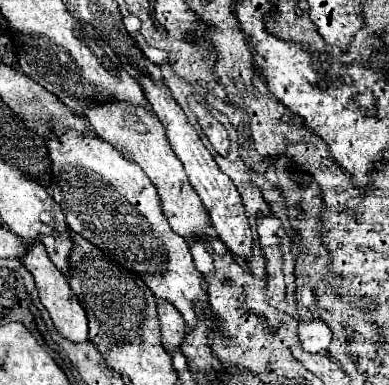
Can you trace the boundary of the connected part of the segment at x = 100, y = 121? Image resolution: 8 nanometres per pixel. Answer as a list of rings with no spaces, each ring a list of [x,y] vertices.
[[[107,101],[103,105],[89,107],[85,111],[85,119],[89,121],[91,129],[99,137],[115,143],[115,147],[119,147],[119,151],[123,151],[125,159],[137,163],[147,173],[147,177],[151,179],[151,183],[157,189],[157,195],[161,199],[161,209],[171,225],[171,229],[185,239],[191,235],[201,237],[203,229],[209,223],[209,215],[205,213],[201,199],[197,197],[195,189],[191,187],[183,165],[179,163],[177,155],[173,153],[159,119],[151,111],[147,111],[143,107],[135,107],[127,101],[121,101],[121,103]]]

